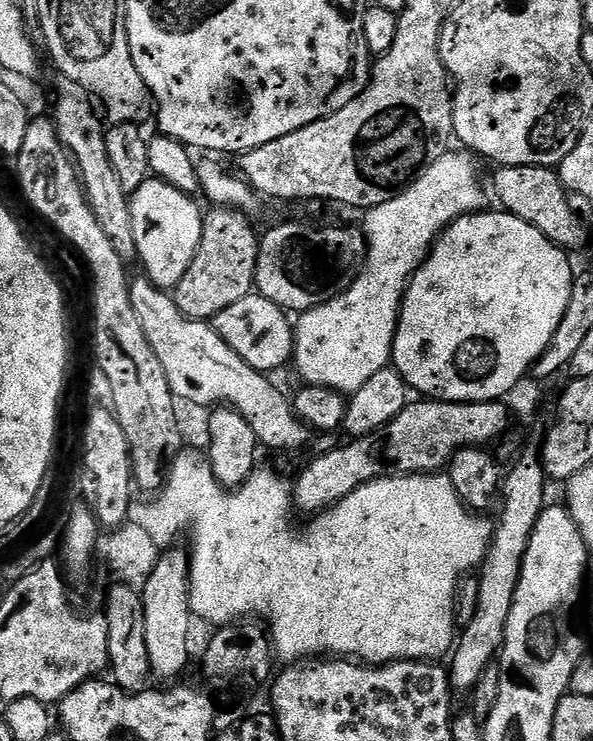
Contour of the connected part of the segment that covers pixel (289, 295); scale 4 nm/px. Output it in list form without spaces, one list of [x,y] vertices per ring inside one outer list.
[[[280,224],[260,236],[255,291],[289,314],[309,312],[350,287],[362,264],[364,233],[356,228],[315,228],[312,224]]]

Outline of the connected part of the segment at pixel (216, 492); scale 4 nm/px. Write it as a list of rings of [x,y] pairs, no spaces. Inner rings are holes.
[[[181,447],[180,453],[172,462],[172,467],[166,473],[164,487],[160,489],[153,504],[133,503],[130,508],[131,523],[142,526],[155,544],[172,546],[184,531],[192,535],[190,547],[190,563],[188,566],[188,597],[192,607],[193,617],[197,621],[205,620],[212,626],[227,626],[237,623],[241,618],[259,618],[266,625],[270,643],[274,649],[277,661],[285,660],[288,666],[303,662],[309,658],[355,658],[368,666],[390,664],[394,660],[422,660],[435,661],[440,655],[447,653],[453,647],[454,637],[458,632],[458,613],[456,610],[456,590],[462,583],[462,578],[475,573],[484,563],[484,555],[492,545],[493,521],[475,512],[469,512],[468,507],[458,498],[454,486],[444,474],[401,474],[399,476],[381,476],[378,480],[371,480],[363,484],[354,494],[342,498],[333,508],[319,513],[313,524],[304,528],[304,536],[300,536],[298,529],[292,525],[294,505],[292,502],[292,488],[276,472],[264,466],[257,467],[250,474],[247,482],[235,490],[221,486],[212,473],[212,463],[207,455],[196,448]]]

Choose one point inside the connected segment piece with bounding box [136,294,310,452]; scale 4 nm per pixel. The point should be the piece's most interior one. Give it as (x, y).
(201, 367)

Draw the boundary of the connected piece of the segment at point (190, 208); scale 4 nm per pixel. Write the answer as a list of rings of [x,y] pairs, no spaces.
[[[149,178],[142,186],[138,186],[136,192],[131,193],[128,205],[127,219],[132,220],[132,240],[136,243],[136,252],[148,271],[148,276],[157,284],[160,290],[175,289],[186,270],[190,270],[190,262],[194,262],[194,254],[202,242],[202,230],[204,229],[205,213],[195,204],[189,193],[170,186],[164,180]]]

